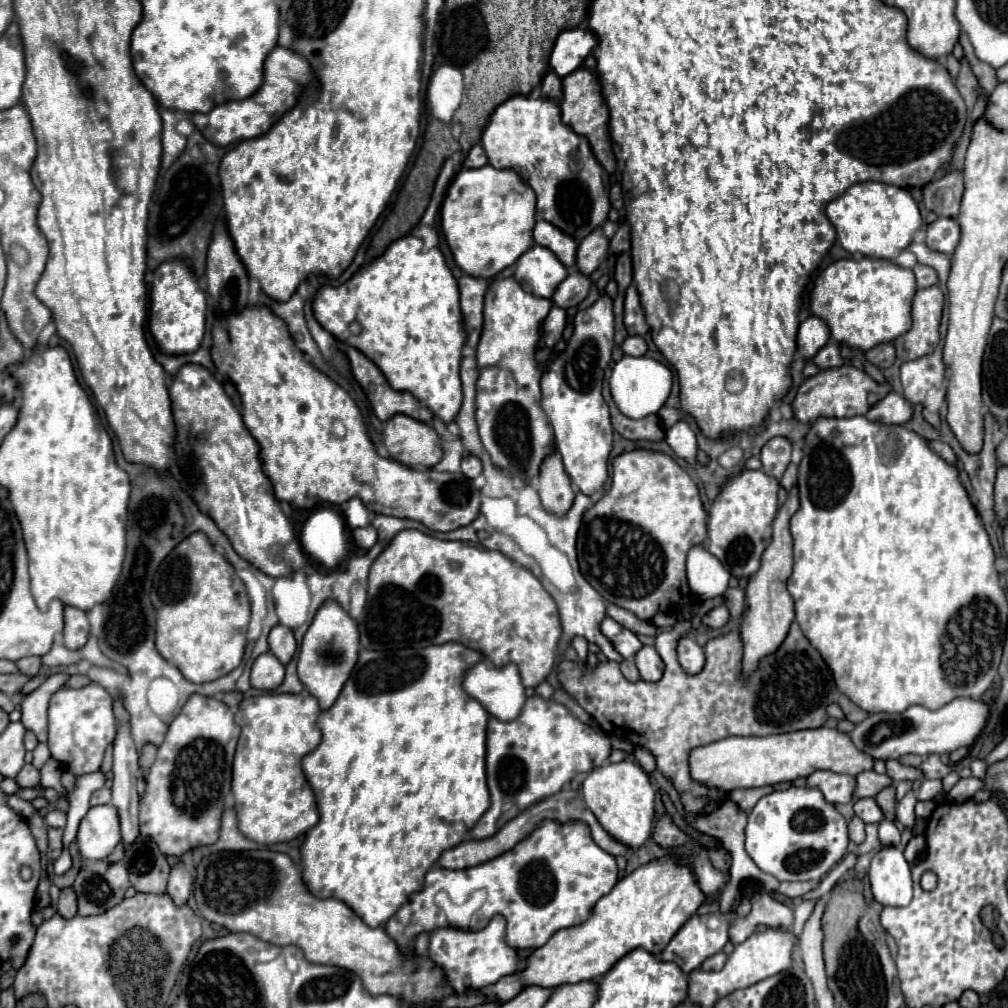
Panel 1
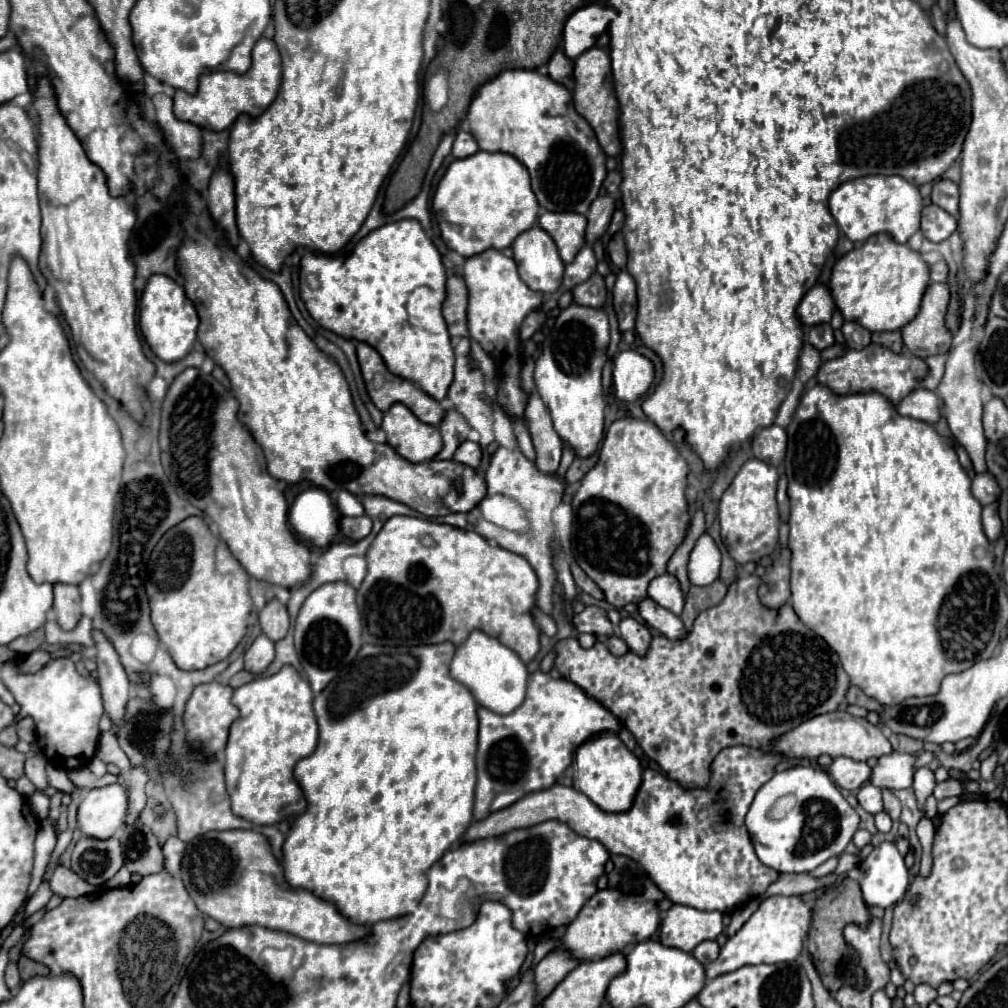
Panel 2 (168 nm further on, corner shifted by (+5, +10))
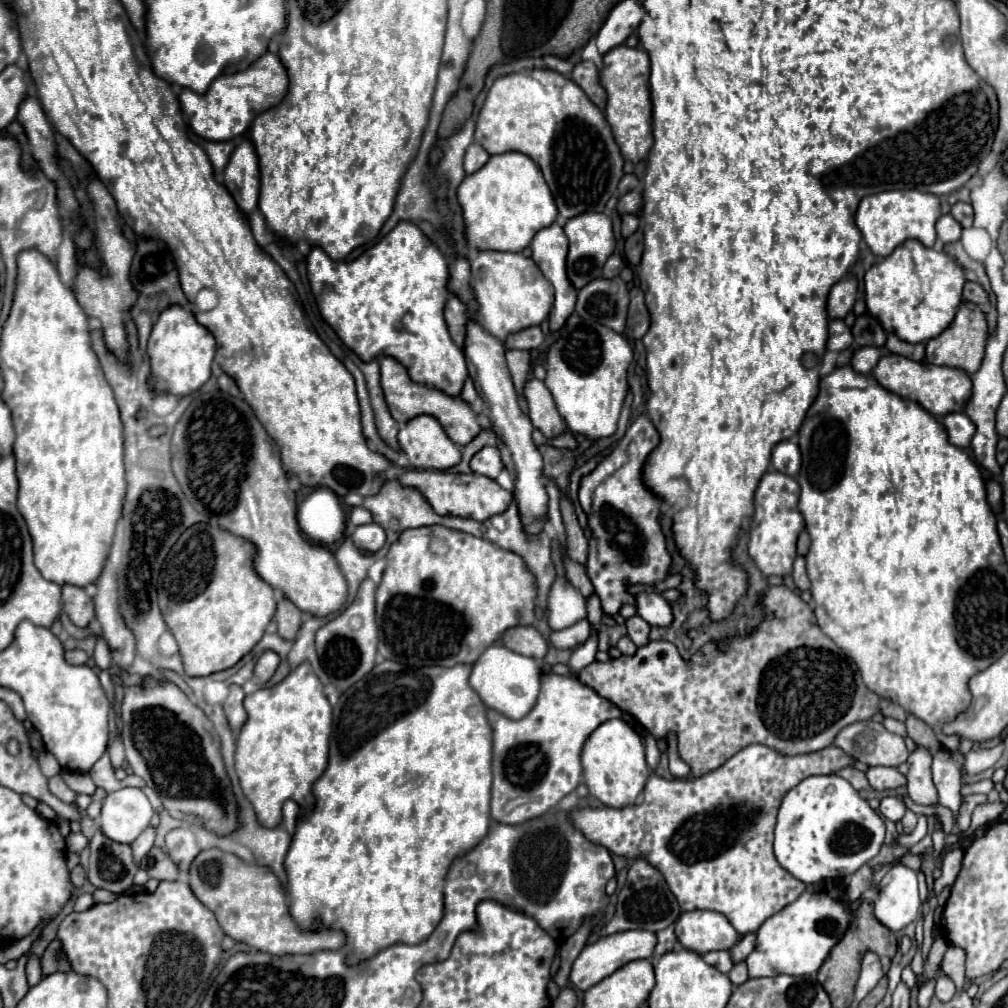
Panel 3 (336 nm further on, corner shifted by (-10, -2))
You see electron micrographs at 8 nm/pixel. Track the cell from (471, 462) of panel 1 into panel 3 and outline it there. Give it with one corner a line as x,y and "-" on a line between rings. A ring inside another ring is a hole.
486,445
484,449
480,449
480,451
472,457
470,467
472,467
474,473
480,473
480,475
486,475
486,477
496,479
504,465
502,465
502,459
500,459
500,451
498,451
496,447

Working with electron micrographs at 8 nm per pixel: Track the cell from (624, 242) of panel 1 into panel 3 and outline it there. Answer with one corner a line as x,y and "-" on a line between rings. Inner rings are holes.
624,215
622,217
622,237
626,239
626,237
630,237
634,231
636,231
636,227
638,227
638,217
636,215

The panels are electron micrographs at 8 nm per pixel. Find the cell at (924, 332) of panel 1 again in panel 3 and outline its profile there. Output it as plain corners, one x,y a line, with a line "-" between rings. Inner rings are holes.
962,303
960,311
956,313
952,325
940,333
938,337
930,339
926,343
926,361
932,363
932,365
946,365
946,367
956,367
956,369
962,369
966,371
968,375
976,373
980,369
980,363
984,359
984,347
986,347
986,341
988,341
988,323
986,323
986,317
984,313
980,311
978,305
972,305
972,303
-
972,313
980,313
980,319
974,319
974,329
972,329

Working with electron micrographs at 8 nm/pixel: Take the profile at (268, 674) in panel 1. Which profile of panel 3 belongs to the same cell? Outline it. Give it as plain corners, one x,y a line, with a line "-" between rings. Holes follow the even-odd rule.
266,651
266,653
256,661
256,665
254,665
252,683
256,683
256,685
262,687
262,685
274,675
278,663
280,663
280,657
278,657
274,651

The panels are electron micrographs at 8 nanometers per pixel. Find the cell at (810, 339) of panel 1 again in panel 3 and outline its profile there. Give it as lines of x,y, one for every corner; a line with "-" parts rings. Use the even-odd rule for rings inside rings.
846,277
838,281
828,297
828,315
830,319
844,319
852,309
858,293
858,281
854,277

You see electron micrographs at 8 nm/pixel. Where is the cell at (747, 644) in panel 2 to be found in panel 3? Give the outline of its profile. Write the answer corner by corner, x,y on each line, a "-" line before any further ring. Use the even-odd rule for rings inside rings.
784,585
768,587
762,603
768,611
774,611
776,617
764,621
750,637
736,637
728,651
720,651
716,643
708,643
690,661
684,661
672,643
648,641
644,647
636,649
636,655
622,655
606,663
590,663
578,671
578,679
600,697
632,715
656,739
666,739
670,731
676,731
678,753
680,759
690,765
690,777
700,777
718,769
752,743
774,747
782,755
814,753
830,747
846,725
870,721
880,711
880,697
862,683
856,663
822,633
812,607

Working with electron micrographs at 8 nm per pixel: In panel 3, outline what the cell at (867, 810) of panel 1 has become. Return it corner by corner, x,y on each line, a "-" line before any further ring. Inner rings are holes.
884,797
880,803
880,813
892,821
900,821
904,817
906,805
900,797

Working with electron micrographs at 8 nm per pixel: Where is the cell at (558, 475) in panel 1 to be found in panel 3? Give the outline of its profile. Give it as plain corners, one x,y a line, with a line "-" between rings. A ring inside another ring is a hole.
528,379
522,393
528,403
528,415
530,415
536,429
540,429
548,439
566,431
566,423
558,415
554,399
552,399
550,391
546,389
544,381

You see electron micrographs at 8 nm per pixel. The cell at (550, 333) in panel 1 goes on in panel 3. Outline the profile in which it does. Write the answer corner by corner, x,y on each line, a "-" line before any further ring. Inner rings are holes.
526,327
524,331
512,333
508,335
508,339
504,341
506,349
538,349
544,343
544,335
540,331
540,327

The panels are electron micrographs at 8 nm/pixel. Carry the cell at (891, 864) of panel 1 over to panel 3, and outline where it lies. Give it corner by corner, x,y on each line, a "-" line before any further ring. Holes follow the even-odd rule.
896,863
880,881
878,897
874,901
876,919
896,933
918,919
920,905
916,871

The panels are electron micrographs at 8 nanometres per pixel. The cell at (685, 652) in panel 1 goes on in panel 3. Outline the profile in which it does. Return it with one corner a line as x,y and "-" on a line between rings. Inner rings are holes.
642,591
636,595
636,611
650,625
666,627
672,623
672,611
666,599
654,591

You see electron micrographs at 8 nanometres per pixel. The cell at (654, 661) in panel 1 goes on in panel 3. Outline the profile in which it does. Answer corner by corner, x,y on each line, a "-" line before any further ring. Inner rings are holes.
634,615
630,619
626,619
626,629
628,629
628,637
640,647
648,643
648,633
650,633
650,625
640,619
640,615

